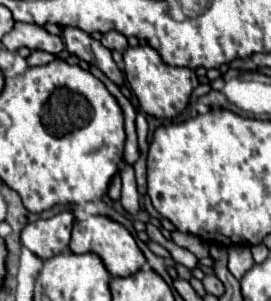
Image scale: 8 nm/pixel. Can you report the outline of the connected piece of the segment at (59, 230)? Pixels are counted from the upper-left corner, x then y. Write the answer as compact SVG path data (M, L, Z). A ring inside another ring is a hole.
M62 211L52 219L38 219L34 223L28 223L20 233L20 241L36 257L50 259L56 253L68 251L72 225L74 225L74 215Z

